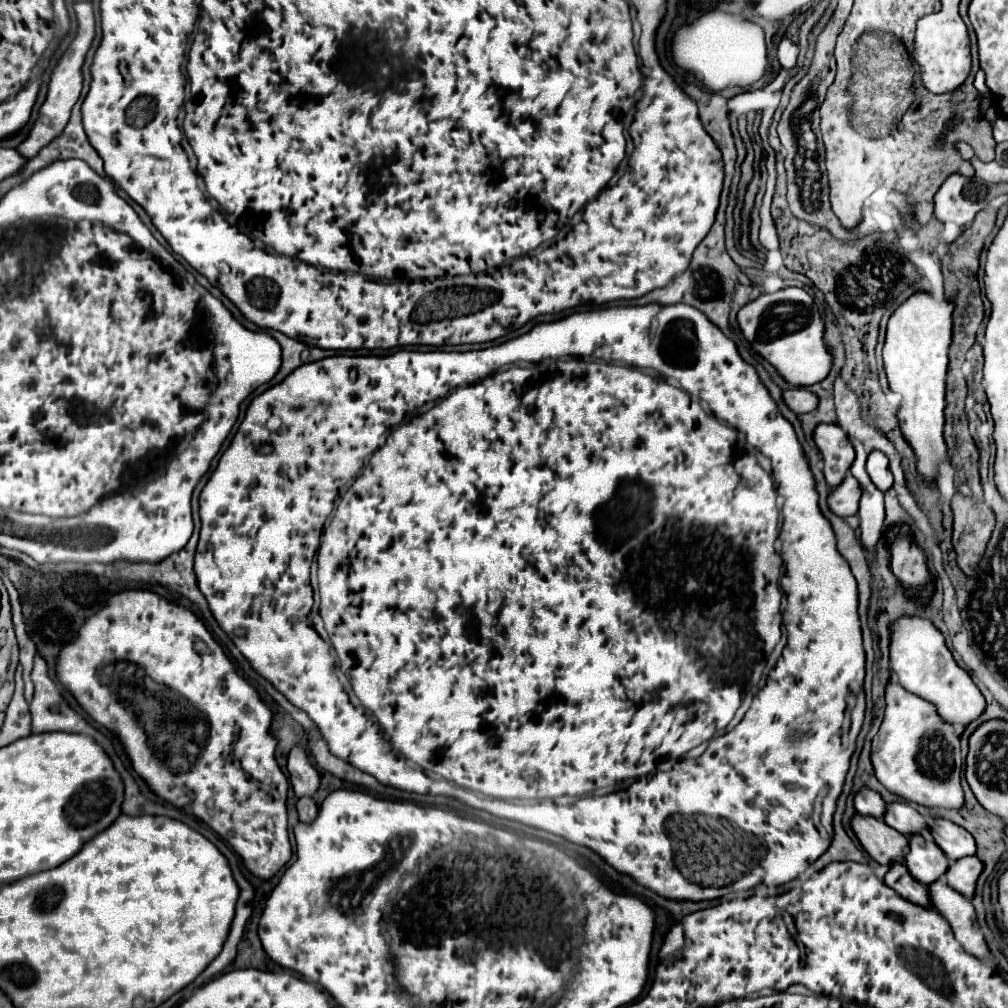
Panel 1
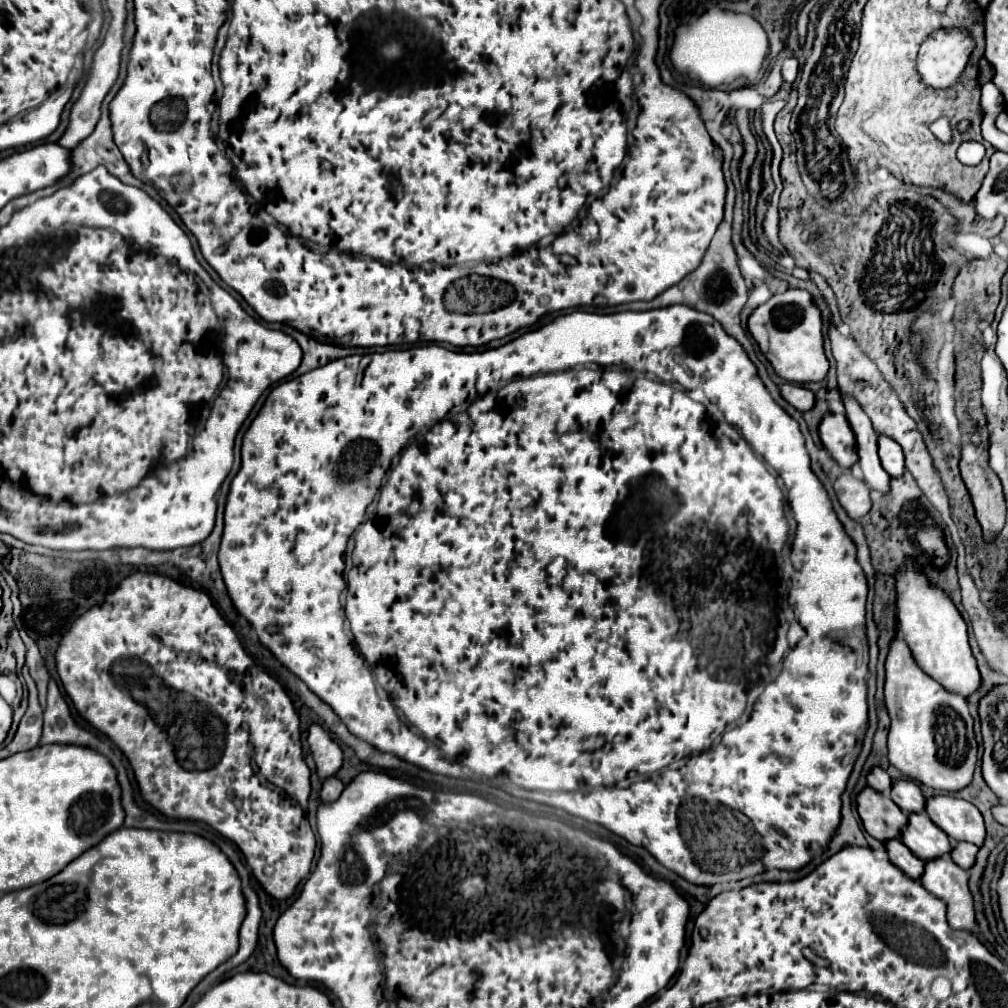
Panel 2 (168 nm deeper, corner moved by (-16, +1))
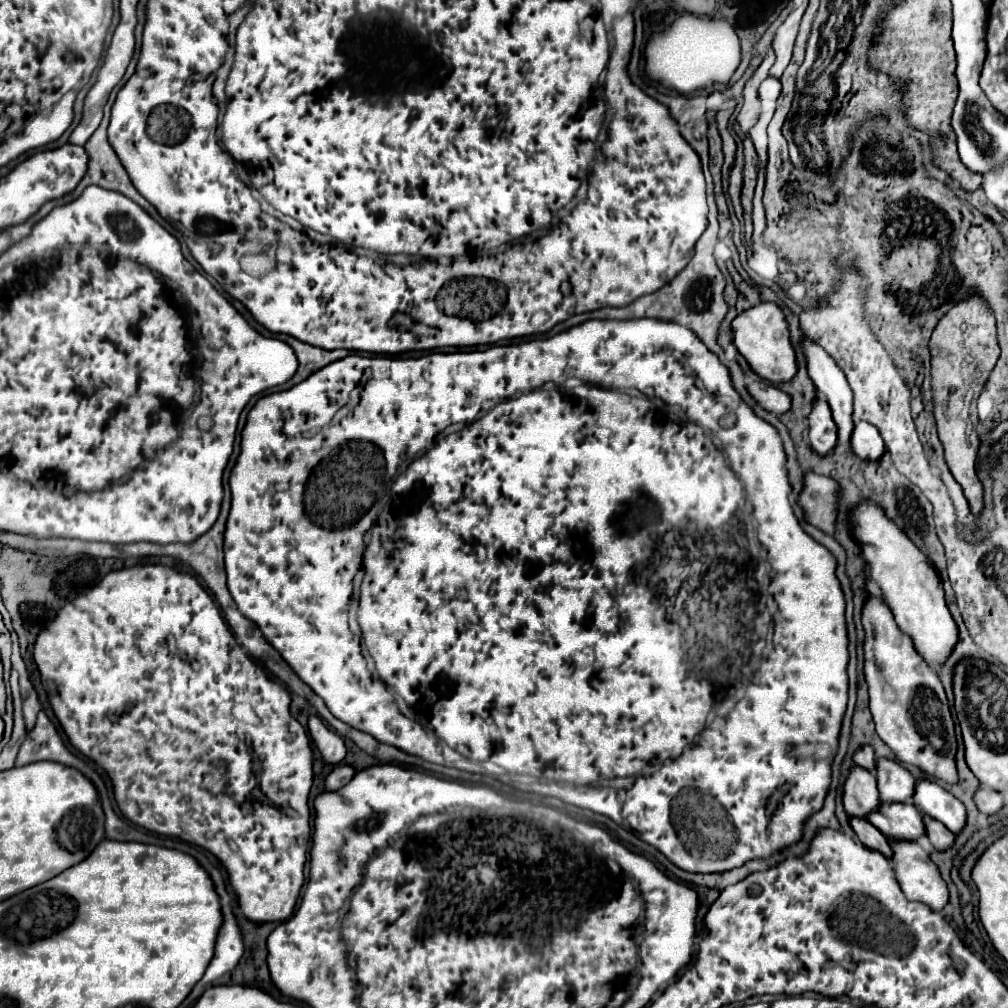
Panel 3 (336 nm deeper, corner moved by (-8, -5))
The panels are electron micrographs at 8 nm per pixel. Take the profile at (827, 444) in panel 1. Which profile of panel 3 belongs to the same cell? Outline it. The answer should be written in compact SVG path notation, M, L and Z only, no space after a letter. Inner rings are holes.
M816 398L812 404L812 412L808 414L810 424L810 444L816 452L828 454L836 446L836 424L832 420L832 412L824 398Z

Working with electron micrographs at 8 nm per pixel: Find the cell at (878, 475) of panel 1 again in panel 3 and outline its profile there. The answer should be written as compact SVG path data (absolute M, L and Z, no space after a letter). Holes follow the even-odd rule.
M856 422L850 436L850 448L862 460L878 460L884 454L884 440L872 424Z

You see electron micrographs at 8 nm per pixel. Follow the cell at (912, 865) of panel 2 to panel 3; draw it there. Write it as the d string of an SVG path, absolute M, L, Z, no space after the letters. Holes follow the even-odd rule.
M854 816L854 818L850 818L850 826L852 826L852 830L854 830L856 836L858 836L858 840L860 840L864 846L882 852L884 856L892 856L890 844L886 842L886 836L884 836L878 828L874 828L866 818L856 818L856 816Z

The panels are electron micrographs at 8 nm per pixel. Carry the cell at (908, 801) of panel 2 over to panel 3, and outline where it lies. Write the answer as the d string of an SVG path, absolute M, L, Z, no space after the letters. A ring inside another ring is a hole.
M894 758L876 760L876 780L882 802L906 802L916 788L914 776Z

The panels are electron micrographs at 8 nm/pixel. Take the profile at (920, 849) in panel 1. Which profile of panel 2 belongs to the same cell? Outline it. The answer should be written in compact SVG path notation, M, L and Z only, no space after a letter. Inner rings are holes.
M910 814L908 826L902 834L902 842L924 862L948 856L952 852L952 844L948 836L930 822L928 814Z

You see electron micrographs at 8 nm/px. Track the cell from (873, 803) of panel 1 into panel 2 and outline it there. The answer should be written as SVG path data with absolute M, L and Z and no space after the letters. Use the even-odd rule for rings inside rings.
M874 768L868 774L868 786L878 794L888 794L892 790L892 780L882 768Z

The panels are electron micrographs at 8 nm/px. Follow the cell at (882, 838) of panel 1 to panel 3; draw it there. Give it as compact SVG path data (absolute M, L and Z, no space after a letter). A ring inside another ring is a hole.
M854 764L844 782L842 800L844 800L844 808L846 808L848 816L866 818L868 812L872 812L880 804L876 776L870 770Z

